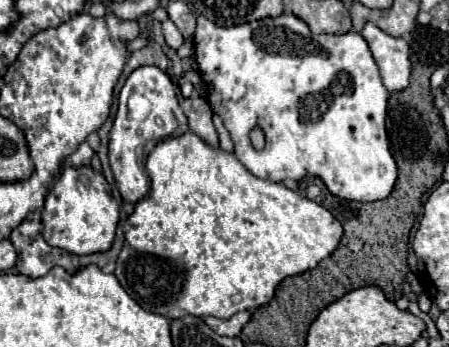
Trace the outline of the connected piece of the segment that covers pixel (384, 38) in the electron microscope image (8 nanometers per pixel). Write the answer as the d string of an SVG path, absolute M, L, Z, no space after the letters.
M367 22L361 36L369 44L381 80L389 92L401 92L411 80L411 48L405 38L393 38L375 24Z

